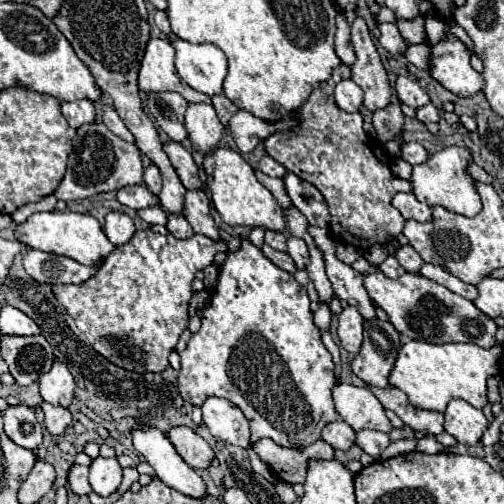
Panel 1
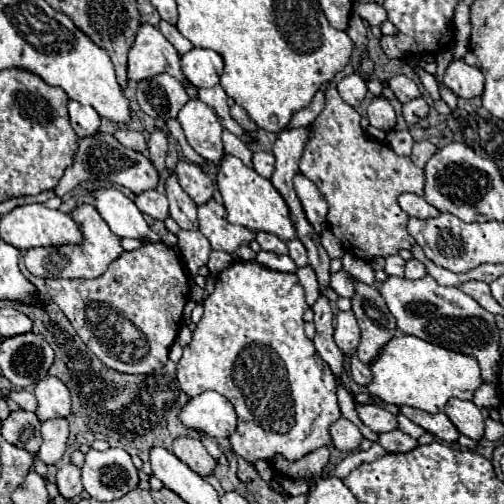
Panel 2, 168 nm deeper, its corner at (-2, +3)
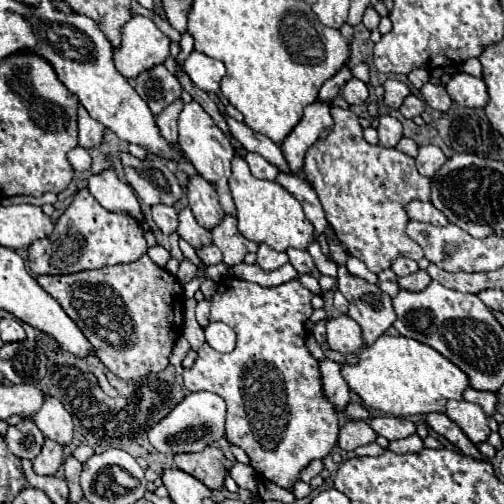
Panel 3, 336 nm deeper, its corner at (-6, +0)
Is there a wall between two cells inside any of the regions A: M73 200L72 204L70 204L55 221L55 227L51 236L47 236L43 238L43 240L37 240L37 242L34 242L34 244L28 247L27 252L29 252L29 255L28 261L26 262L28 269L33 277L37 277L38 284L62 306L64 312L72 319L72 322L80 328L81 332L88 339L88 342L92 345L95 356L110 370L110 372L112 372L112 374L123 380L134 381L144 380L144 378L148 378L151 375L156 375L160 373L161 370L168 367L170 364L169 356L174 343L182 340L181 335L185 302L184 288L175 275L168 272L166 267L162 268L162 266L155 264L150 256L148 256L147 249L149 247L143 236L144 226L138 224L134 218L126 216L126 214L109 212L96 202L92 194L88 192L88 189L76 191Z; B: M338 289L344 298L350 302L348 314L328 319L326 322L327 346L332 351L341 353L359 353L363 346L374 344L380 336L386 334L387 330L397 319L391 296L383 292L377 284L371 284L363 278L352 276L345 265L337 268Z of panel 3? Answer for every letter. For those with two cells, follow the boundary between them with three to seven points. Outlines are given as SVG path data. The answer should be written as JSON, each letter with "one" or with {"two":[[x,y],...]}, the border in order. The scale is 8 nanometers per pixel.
{"A":{"two":[[146,253],[126,263],[104,265],[73,273],[36,276]]},"B":{"two":[[346,315],[349,315],[361,329],[362,339],[365,344]]}}

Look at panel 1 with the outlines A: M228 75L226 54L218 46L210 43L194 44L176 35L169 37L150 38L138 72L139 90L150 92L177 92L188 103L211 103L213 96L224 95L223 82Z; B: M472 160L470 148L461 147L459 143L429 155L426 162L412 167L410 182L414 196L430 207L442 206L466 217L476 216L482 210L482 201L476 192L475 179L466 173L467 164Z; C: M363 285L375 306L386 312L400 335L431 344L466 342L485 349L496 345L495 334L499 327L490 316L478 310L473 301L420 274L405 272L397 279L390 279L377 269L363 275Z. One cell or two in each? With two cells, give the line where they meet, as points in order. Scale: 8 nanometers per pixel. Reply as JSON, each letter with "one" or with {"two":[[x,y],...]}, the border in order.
{"A":{"two":[[167,37],[174,48],[174,67],[179,77],[185,83],[209,97]]},"B":"one","C":"one"}

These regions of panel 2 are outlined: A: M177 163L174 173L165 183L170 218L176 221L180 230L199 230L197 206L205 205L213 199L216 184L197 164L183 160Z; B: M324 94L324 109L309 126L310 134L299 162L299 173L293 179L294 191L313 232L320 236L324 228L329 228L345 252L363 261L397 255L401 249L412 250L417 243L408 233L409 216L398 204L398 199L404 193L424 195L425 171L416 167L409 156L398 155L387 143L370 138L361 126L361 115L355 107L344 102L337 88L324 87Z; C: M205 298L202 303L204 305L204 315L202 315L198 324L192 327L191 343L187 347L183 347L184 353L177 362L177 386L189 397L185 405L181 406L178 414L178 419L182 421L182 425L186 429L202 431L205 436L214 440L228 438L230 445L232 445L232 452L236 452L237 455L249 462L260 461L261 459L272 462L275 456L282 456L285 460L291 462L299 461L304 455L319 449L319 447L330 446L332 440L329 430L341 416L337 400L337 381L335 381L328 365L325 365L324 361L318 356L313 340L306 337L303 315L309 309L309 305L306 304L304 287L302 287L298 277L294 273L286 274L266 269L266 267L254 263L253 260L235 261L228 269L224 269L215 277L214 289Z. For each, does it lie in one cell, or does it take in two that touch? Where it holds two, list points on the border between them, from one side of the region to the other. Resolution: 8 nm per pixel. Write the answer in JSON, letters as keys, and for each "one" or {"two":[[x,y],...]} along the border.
{"A":{"two":[[175,173],[181,188],[197,205]]},"B":{"two":[[299,173],[301,172],[317,188],[327,203],[327,213],[325,215],[327,227]]},"C":{"two":[[189,398],[206,389],[213,389],[231,404],[235,411],[236,425],[226,437]]}}

